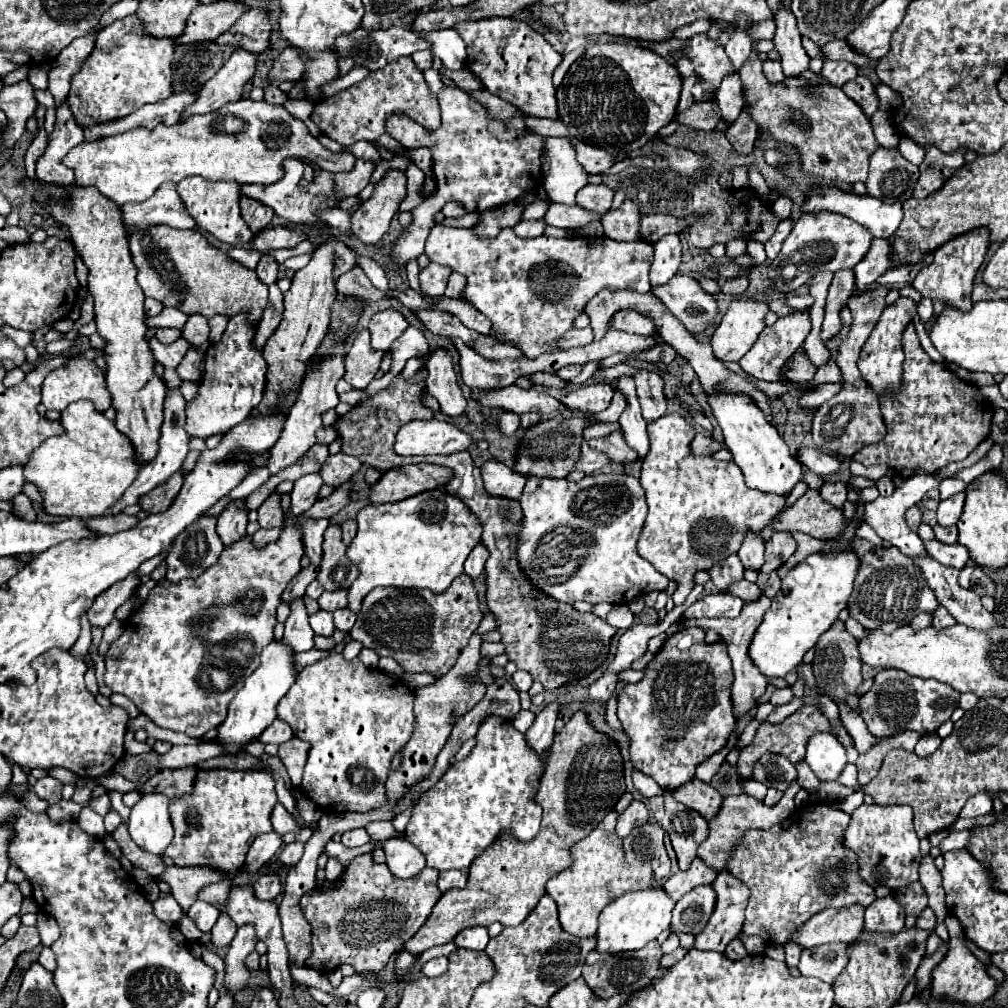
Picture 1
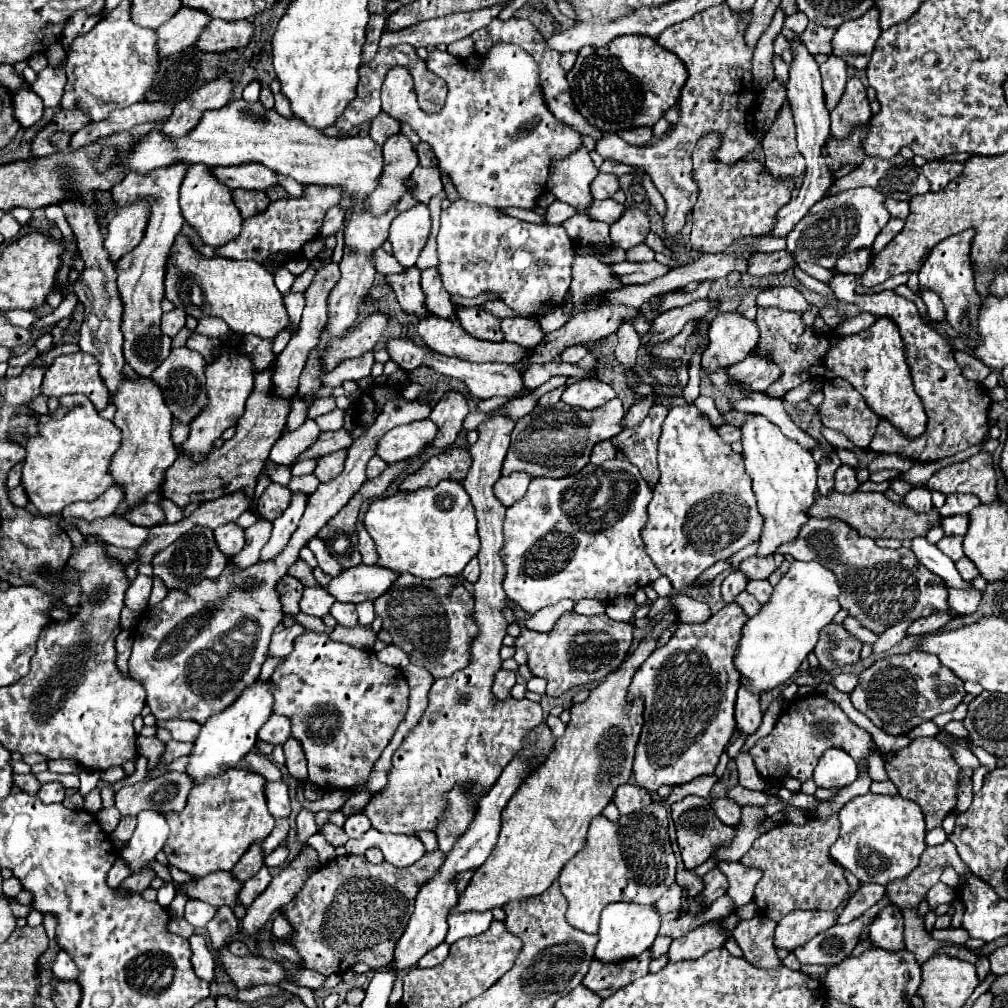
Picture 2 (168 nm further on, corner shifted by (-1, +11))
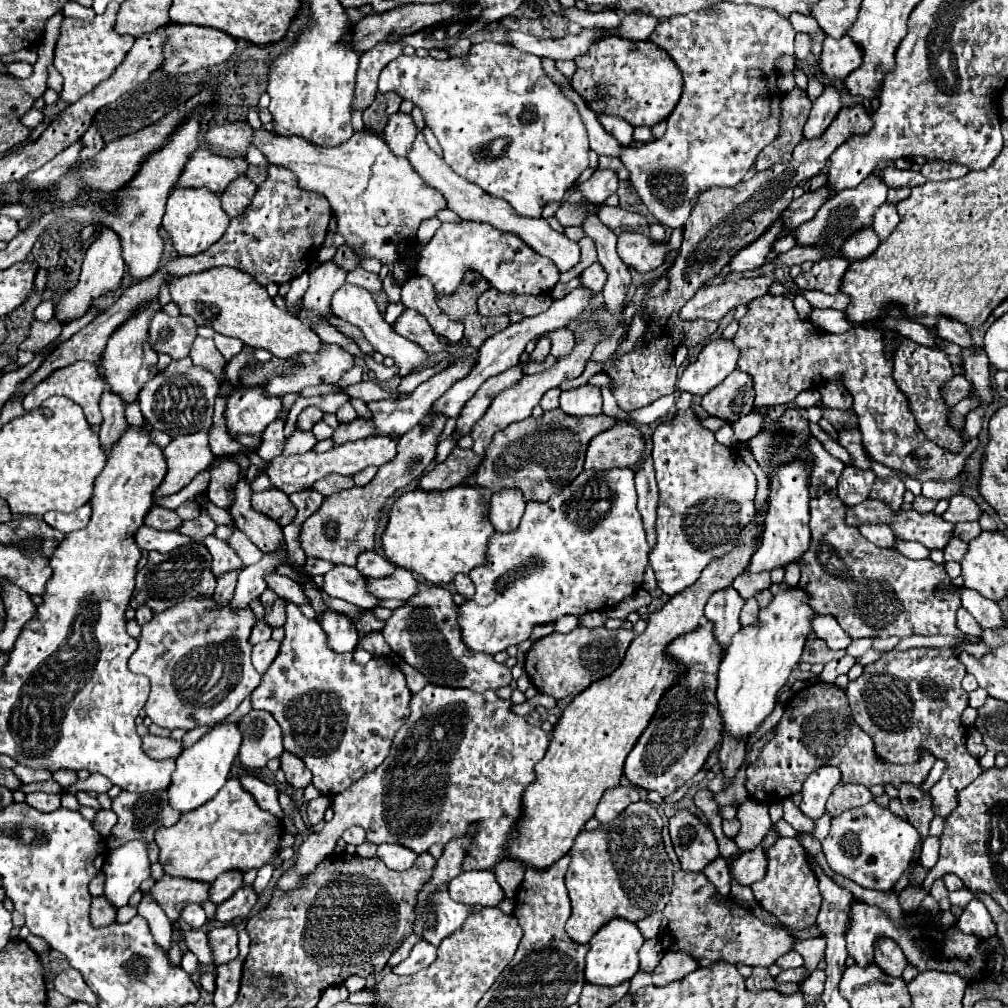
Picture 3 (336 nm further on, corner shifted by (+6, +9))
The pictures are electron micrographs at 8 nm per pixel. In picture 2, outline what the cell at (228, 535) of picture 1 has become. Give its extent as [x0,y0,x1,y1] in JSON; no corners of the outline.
[215,522,245,558]

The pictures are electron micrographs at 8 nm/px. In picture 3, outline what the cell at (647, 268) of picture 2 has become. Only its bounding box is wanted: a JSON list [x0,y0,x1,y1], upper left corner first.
[582,262,606,292]

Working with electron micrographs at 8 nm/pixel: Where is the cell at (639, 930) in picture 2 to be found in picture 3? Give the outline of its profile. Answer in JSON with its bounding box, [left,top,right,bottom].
[586,918,644,986]

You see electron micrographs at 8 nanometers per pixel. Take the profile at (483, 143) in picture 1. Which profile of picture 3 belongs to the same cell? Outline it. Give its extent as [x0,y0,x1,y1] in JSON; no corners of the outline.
[378,42,588,218]

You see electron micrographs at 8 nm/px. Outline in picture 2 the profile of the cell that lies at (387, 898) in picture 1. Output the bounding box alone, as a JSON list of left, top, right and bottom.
[281,850,445,976]

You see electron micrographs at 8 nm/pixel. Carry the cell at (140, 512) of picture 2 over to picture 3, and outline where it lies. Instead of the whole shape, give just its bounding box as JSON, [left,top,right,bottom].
[146,508,182,530]

